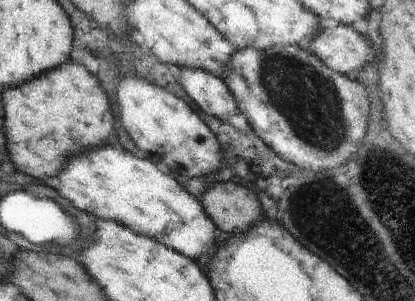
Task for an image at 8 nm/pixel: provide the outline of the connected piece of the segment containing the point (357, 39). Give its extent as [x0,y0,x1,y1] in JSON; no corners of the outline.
[309,23,375,77]

